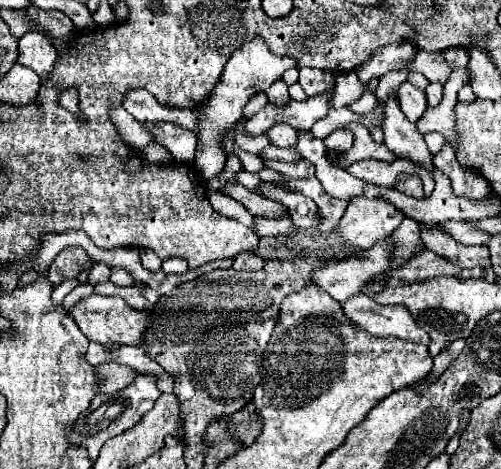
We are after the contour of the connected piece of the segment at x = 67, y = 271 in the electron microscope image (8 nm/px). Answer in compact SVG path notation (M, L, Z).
M69 246L65 250L61 250L55 258L55 262L51 264L49 270L49 280L57 286L59 282L63 282L65 278L77 278L79 272L83 270L83 266L87 264L89 256L83 248L77 246Z

